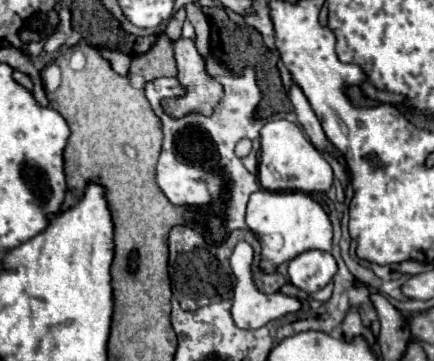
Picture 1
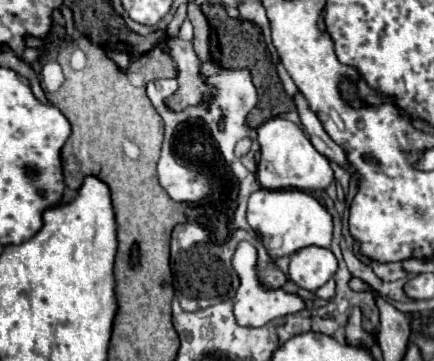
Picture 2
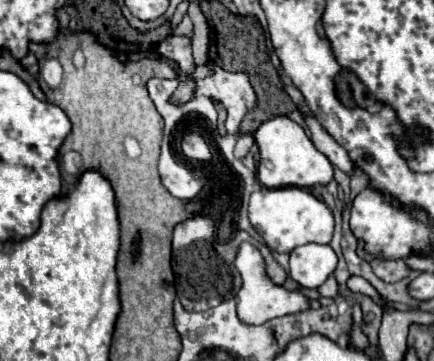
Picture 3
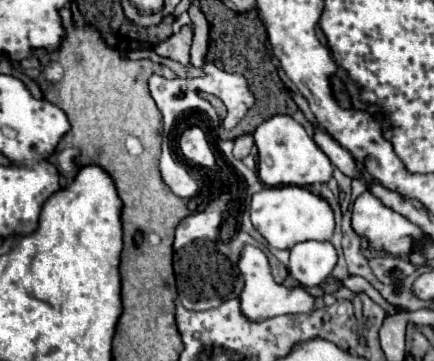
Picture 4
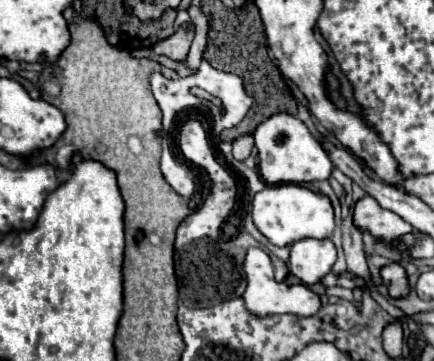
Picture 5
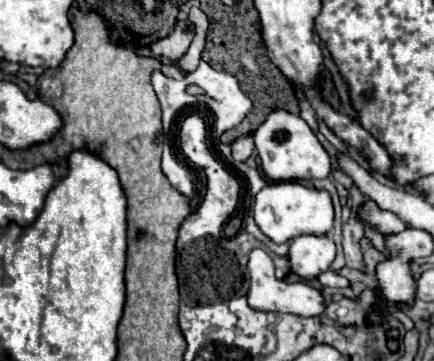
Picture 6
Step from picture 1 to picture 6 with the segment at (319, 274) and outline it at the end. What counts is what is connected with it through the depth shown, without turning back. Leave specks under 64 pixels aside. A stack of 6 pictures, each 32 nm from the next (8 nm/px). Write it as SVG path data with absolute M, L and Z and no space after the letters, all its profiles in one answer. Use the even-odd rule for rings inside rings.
M328 234L324 236L296 236L296 240L290 242L290 264L292 272L312 280L320 272L328 270L334 260L336 248Z

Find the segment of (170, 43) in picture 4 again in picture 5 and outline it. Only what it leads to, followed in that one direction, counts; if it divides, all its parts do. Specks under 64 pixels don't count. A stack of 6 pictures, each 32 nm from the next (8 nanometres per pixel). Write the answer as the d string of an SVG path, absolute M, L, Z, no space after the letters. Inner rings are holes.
M186 22L172 36L154 44L152 49L157 55L164 55L172 60L182 62L188 54L192 38L194 38L194 24Z

